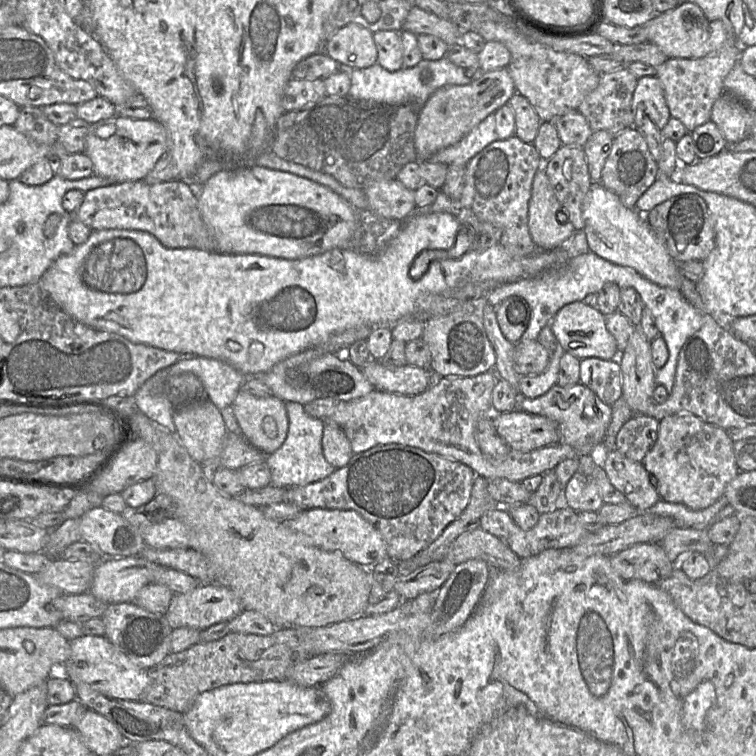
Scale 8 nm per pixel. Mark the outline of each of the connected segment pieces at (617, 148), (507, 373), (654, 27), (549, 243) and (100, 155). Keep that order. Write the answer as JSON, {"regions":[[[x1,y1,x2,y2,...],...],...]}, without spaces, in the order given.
{"regions":[[[630,127,614,136,601,176,601,184,618,195,625,207,636,209,639,197,659,176,657,162,651,155,645,136,640,130]],[[489,303,484,308,484,326,496,355,494,371,498,378,507,381,519,392,521,376,514,369,515,344,508,341,502,334,497,321,495,308]],[[684,2,674,9,657,14,642,25,648,42,657,45,669,58,701,58,729,43,729,34,720,20,709,20,703,10,693,2]],[[540,168,533,179,528,209,528,229,537,249,552,250,565,247,573,237,576,229,568,221,567,210,562,211,562,209,563,206,557,199,545,170]],[[116,114,90,124,83,153,93,163,93,175,122,183,143,180,168,148,168,133,161,123,154,119,132,119]]]}

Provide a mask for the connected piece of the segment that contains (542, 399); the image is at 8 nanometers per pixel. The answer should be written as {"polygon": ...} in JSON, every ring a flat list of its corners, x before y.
{"polygon":[[580,382,568,387,556,384,537,398,520,397,517,409,555,421,560,429,560,442,571,446,602,446,612,419,611,405,601,401,593,391]]}

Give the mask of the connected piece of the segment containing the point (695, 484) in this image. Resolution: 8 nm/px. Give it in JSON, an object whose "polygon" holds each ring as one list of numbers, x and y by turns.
{"polygon":[[679,413,660,420,657,439,643,459,650,474,651,484,662,500,683,504,693,511,700,511,714,504,725,492,726,486,739,474,734,455,734,442,727,432,689,413]]}

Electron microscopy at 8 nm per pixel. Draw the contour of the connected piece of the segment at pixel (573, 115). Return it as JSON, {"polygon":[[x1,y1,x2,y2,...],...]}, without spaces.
{"polygon":[[578,110,557,115,549,122,556,127,562,145,583,148,593,133,587,119]]}

